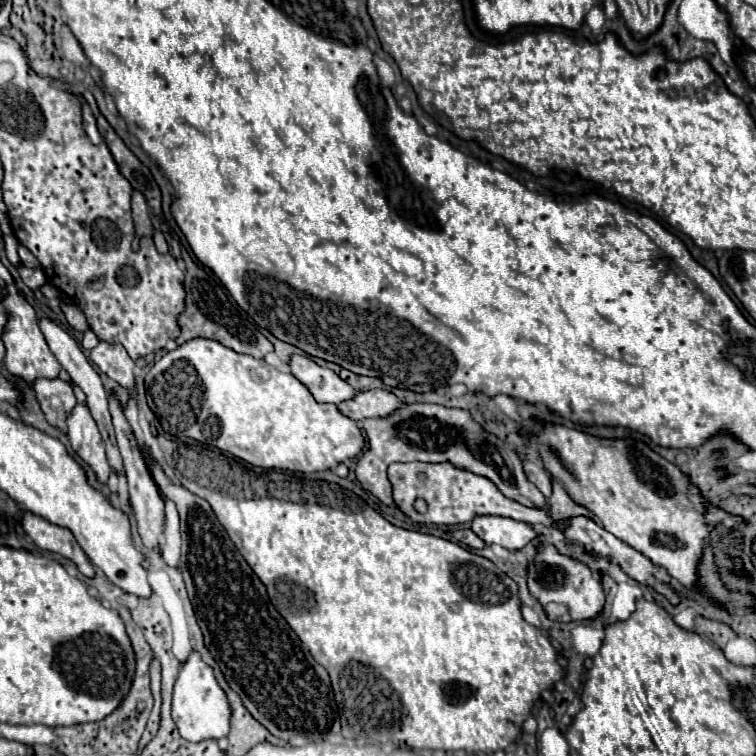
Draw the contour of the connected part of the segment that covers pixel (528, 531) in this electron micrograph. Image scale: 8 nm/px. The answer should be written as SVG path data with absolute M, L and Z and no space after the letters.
M478 516L472 520L470 528L488 546L500 544L508 550L518 550L536 536L536 532L528 524L502 516Z

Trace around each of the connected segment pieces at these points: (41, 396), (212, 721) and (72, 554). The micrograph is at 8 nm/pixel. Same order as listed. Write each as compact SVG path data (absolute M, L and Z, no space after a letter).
M42 378L42 380L36 380L34 392L36 392L38 404L40 404L48 424L62 428L66 416L76 406L76 398L74 398L72 388L66 382L62 382L60 378L56 378L56 380Z
M192 652L188 662L180 668L180 676L174 684L172 698L172 720L184 740L200 742L200 740L210 740L210 738L218 740L222 736L228 736L230 708L226 694L222 692L212 670L202 662L198 652Z
M24 512L22 526L38 548L48 550L48 552L56 552L56 554L72 560L84 576L94 578L96 572L94 572L92 562L88 560L84 550L78 546L76 538L72 536L72 532L68 528L56 526L56 524L48 522L48 520L32 514L32 512Z

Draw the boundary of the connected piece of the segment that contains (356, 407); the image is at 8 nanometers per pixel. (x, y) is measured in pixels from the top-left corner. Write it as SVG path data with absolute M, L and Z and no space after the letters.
M390 390L358 392L352 400L338 404L338 410L356 422L366 418L384 418L396 408L400 408L400 400Z

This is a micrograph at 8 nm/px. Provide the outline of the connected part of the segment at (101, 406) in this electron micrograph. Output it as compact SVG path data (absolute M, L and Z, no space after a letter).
M44 318L44 320L40 320L38 326L40 326L40 332L44 334L46 344L50 346L50 352L56 356L56 360L60 362L60 366L70 374L70 378L74 380L74 384L80 386L82 392L86 394L86 398L88 398L88 410L90 410L92 418L96 420L98 430L100 430L100 434L102 434L102 438L104 438L104 442L106 442L106 458L108 458L108 464L112 466L112 470L114 470L118 476L124 476L124 466L122 466L122 458L120 458L120 452L118 452L118 446L116 446L116 436L114 436L114 428L112 428L112 420L110 420L110 412L108 412L108 394L106 394L106 390L104 390L104 386L102 386L102 380L100 380L98 372L96 372L96 370L92 368L92 364L86 360L86 356L82 354L80 346L78 346L58 324L54 324L52 320Z

